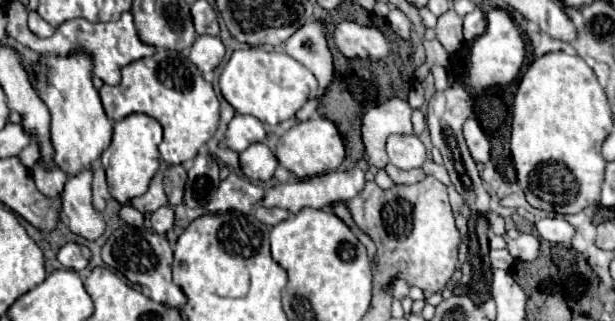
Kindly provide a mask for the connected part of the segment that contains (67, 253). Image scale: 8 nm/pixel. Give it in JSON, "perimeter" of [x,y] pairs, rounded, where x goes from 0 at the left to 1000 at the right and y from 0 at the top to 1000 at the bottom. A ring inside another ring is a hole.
{"perimeter":[[[125,754],[106,760],[96,779],[96,791],[93,791],[93,810],[106,835],[115,835],[115,841],[135,841],[135,835],[141,835],[145,804],[148,804],[148,779],[138,760],[125,760]]]}

